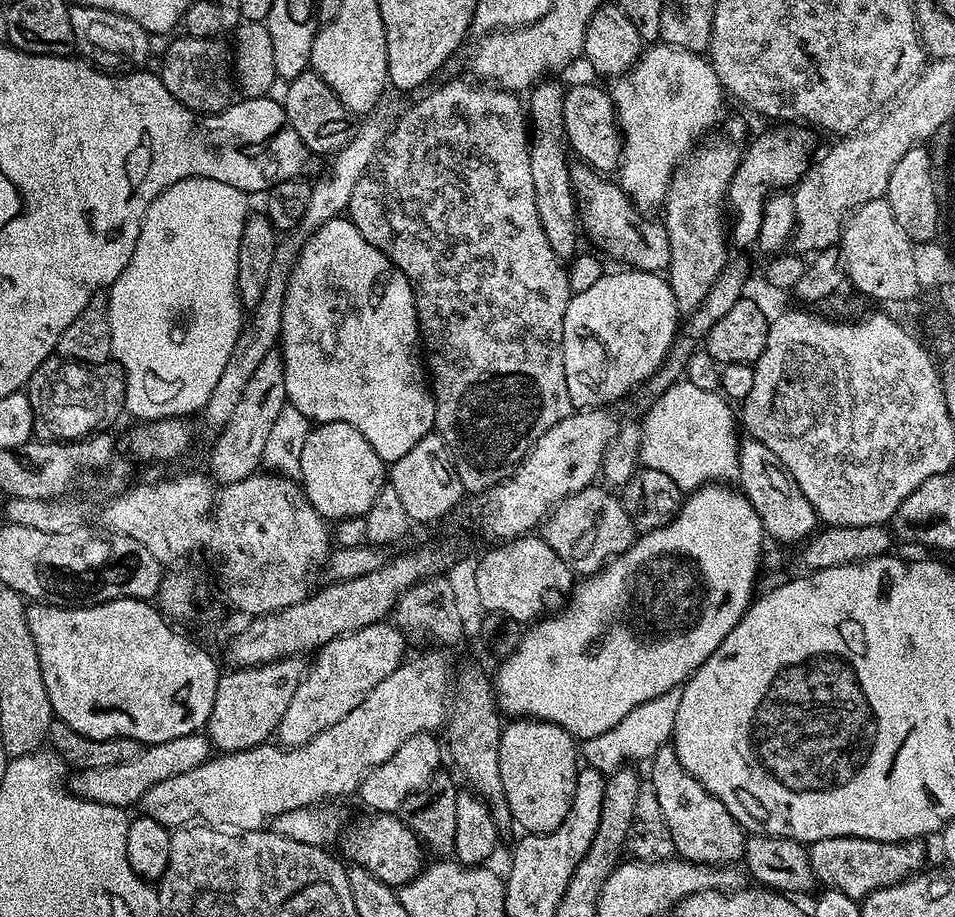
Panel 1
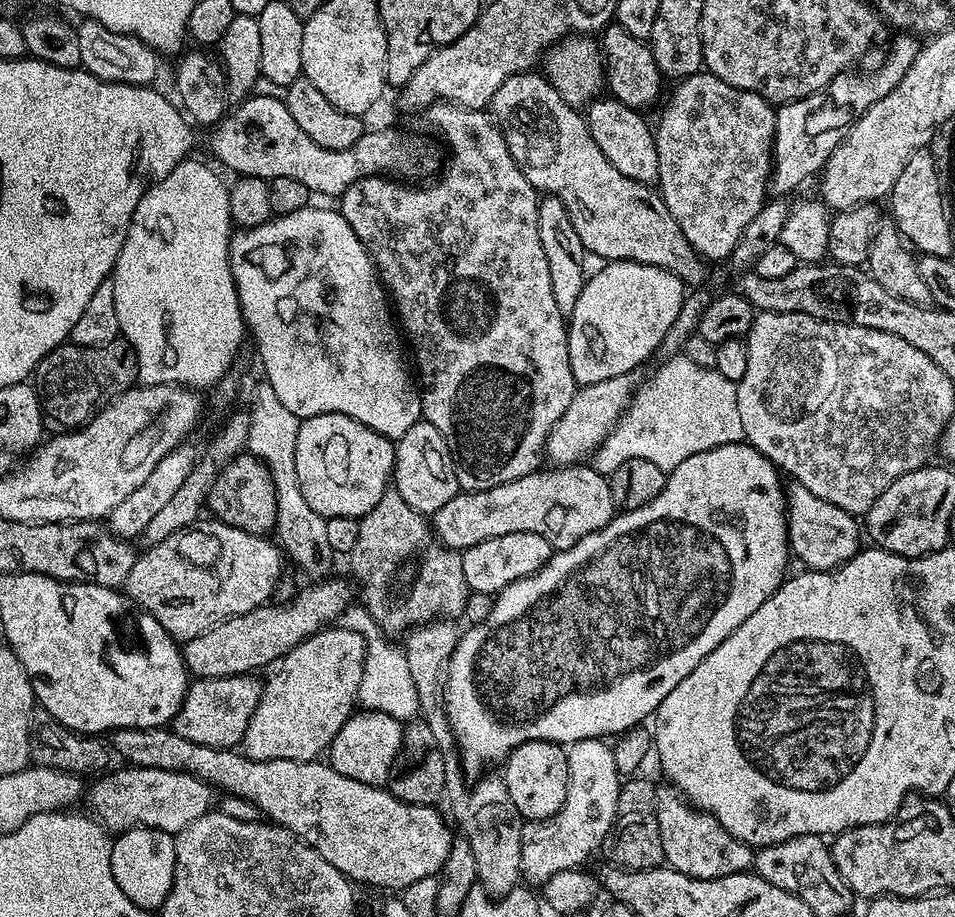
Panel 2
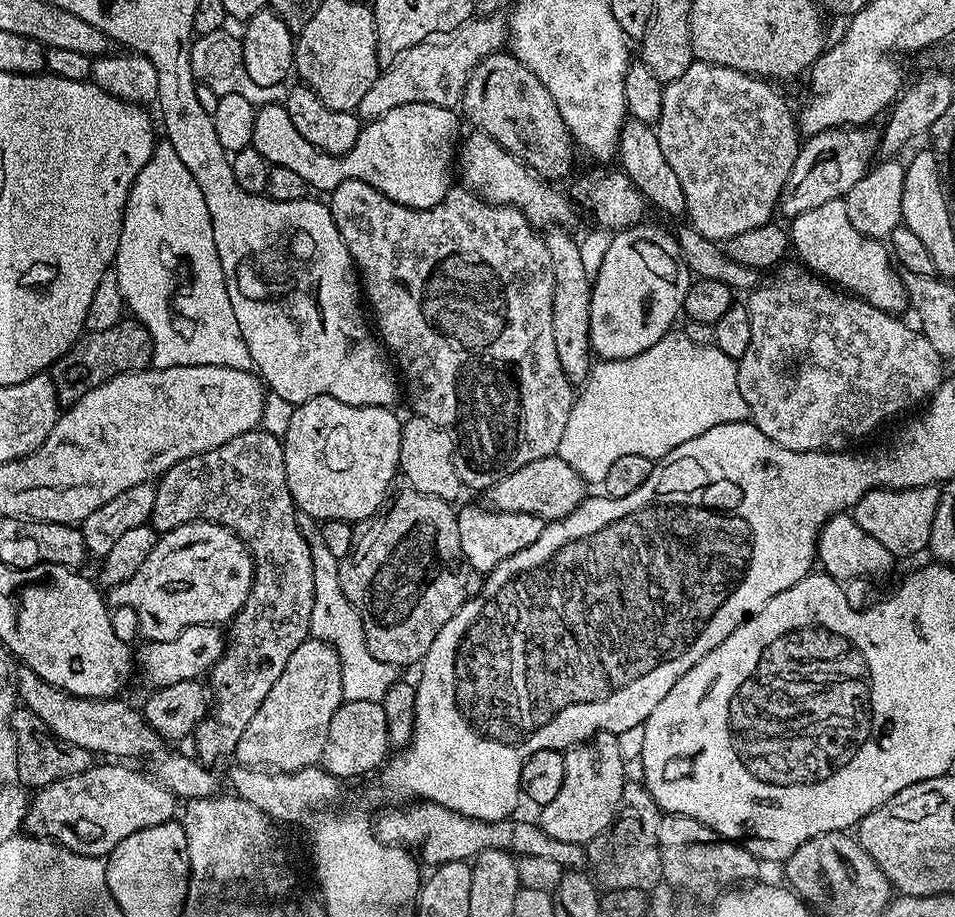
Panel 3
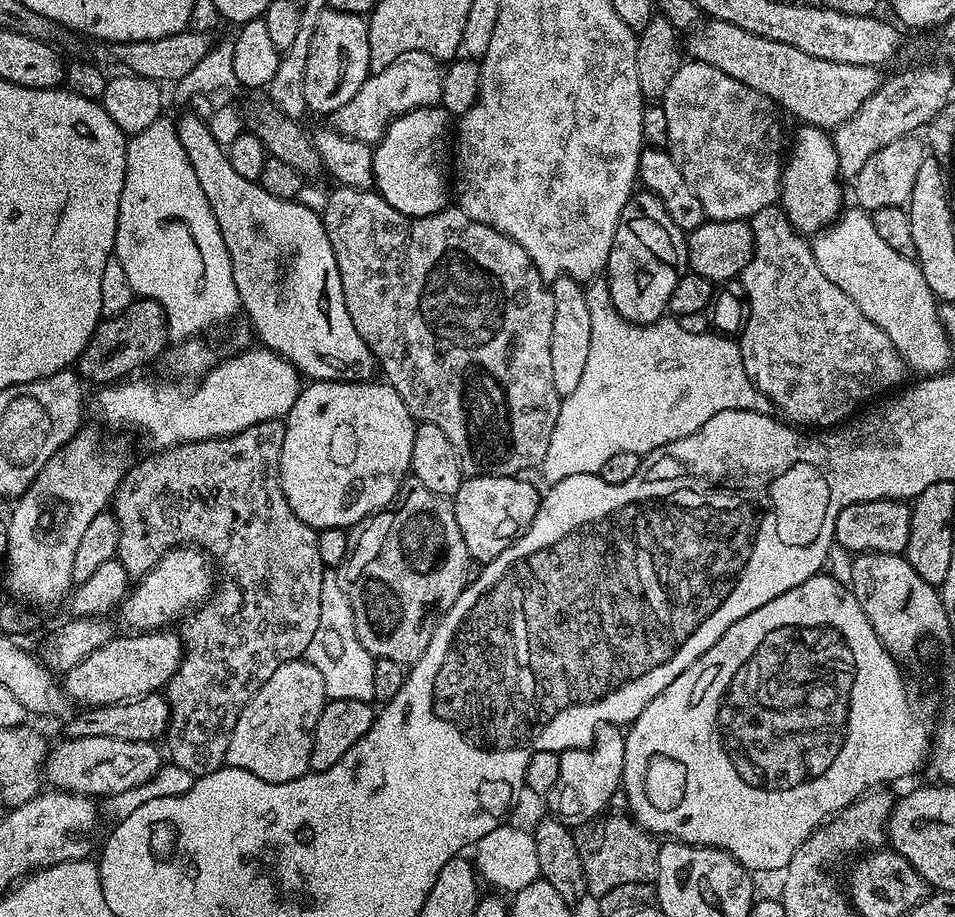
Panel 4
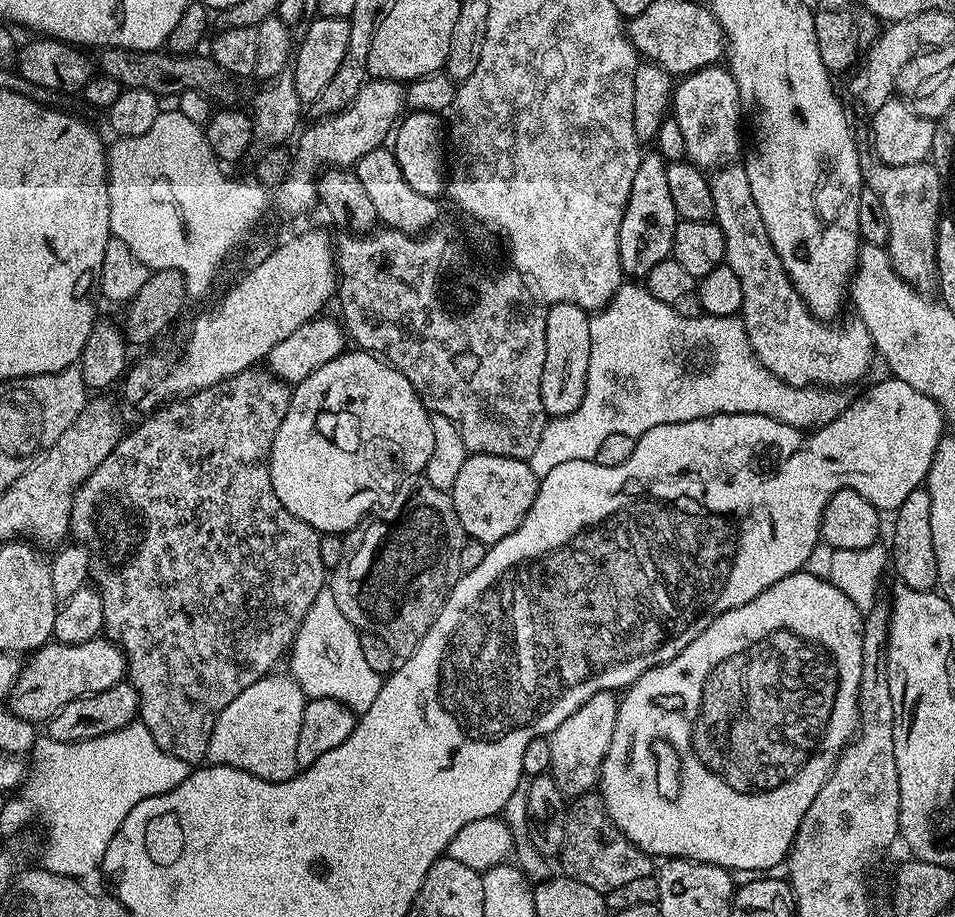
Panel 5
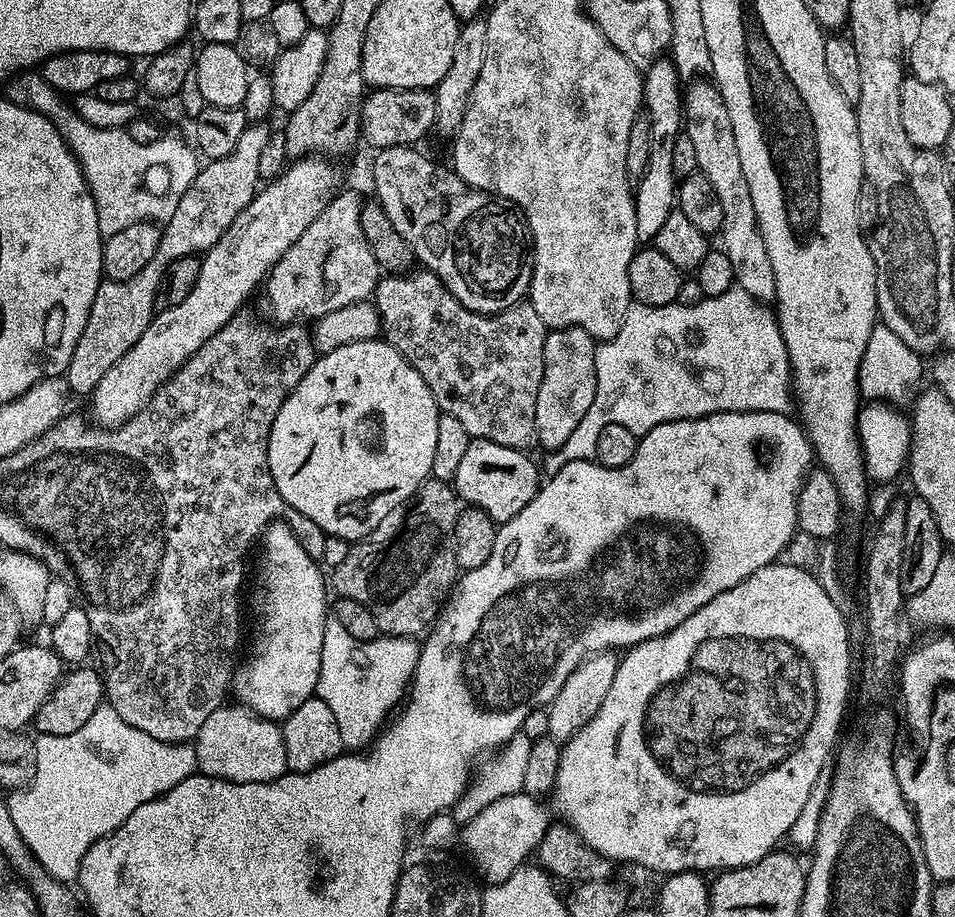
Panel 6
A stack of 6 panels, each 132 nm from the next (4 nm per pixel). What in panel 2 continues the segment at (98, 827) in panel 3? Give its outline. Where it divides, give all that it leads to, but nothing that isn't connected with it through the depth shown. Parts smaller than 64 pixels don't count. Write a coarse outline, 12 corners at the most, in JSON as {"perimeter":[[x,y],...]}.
{"perimeter":[[124,766],[86,804],[112,834],[175,834],[213,789],[188,772]]}

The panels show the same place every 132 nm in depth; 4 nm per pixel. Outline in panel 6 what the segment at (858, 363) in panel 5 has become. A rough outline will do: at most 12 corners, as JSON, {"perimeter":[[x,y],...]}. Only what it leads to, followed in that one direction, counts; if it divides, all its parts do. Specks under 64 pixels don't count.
{"perimeter":[[700,78],[683,101],[699,172],[722,202],[735,283],[770,269],[726,102]]}

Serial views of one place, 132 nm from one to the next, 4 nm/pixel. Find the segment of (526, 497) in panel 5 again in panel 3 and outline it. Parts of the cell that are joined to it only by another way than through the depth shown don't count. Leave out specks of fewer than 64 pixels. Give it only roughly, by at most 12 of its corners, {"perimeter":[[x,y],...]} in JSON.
{"perimeter":[[460,508],[462,554],[487,574],[538,542],[534,514]]}

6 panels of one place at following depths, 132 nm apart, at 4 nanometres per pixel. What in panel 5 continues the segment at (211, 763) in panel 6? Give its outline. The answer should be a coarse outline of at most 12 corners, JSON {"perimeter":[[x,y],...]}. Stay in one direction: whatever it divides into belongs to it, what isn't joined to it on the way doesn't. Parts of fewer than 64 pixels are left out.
{"perimeter":[[291,675],[246,686],[214,722],[207,759],[296,775],[306,697]]}

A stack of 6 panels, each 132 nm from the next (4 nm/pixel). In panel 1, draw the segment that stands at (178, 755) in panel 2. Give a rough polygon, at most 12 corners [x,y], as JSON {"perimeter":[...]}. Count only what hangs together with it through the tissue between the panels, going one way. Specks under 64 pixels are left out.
{"perimeter":[[396,814],[343,833],[352,864],[383,884],[410,883],[425,849]]}

